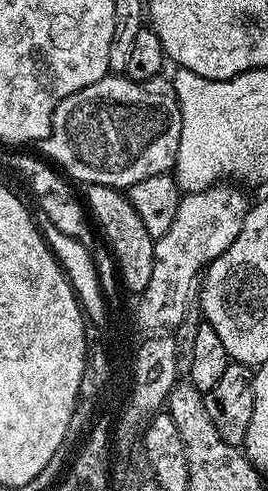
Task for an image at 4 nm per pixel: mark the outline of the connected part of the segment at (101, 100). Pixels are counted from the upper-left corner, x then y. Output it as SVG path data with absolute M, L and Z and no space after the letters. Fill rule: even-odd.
M106 76L58 104L53 113L51 132L40 143L39 149L74 183L128 188L139 184L139 180L147 180L147 176L167 174L176 167L180 131L181 108L168 77L158 76L146 82L136 82L124 76Z

